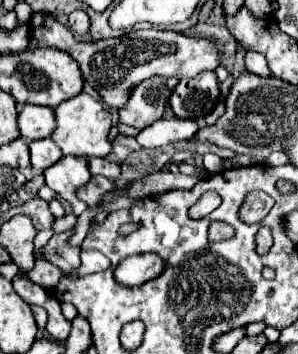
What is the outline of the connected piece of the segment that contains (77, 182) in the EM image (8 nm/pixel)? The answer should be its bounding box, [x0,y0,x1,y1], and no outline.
[44,156,92,216]

